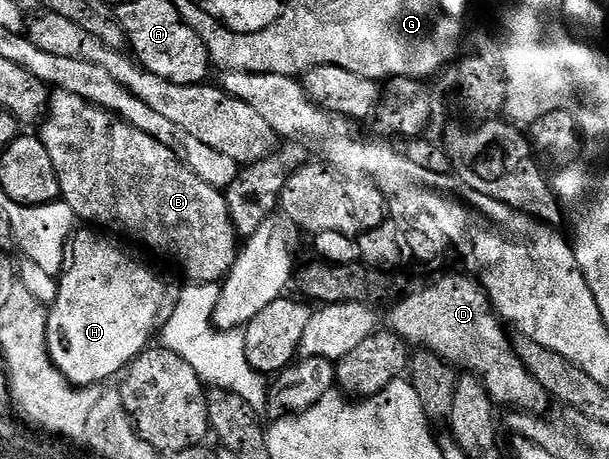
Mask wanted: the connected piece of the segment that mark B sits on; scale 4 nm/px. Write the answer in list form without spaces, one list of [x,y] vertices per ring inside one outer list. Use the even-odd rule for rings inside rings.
[[[62,88],[50,95],[37,136],[45,144],[53,160],[53,168],[57,168],[62,201],[73,208],[76,219],[83,221],[84,218],[87,221],[84,223],[99,228],[107,228],[103,226],[110,222],[119,222],[120,228],[129,237],[152,246],[159,254],[167,253],[187,273],[190,283],[219,284],[227,277],[237,257],[237,233],[224,191],[199,178],[179,161],[169,146],[158,142],[141,128],[120,120],[111,111],[103,110]]]

